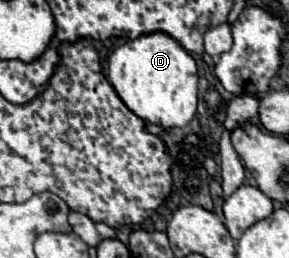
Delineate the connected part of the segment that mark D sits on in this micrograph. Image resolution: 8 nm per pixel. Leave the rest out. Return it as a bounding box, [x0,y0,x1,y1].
[108,34,198,128]

